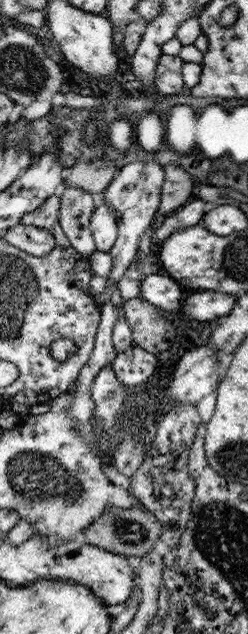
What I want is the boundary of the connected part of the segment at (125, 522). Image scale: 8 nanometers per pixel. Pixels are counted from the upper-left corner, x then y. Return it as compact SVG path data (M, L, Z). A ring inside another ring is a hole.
M137 506L130 509L113 507L94 518L82 533L90 545L104 548L113 554L142 557L155 547L155 542L160 539L161 529L161 523L151 511Z

